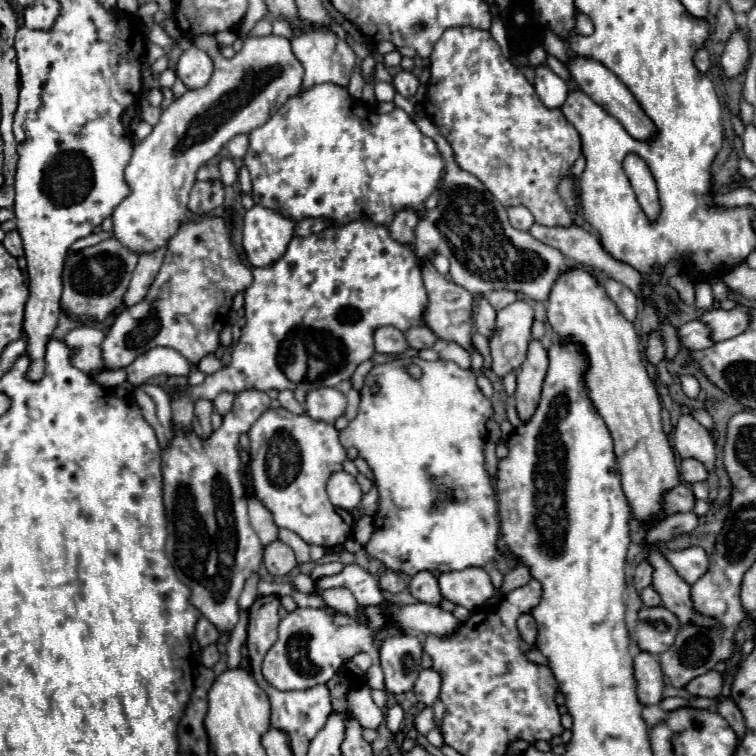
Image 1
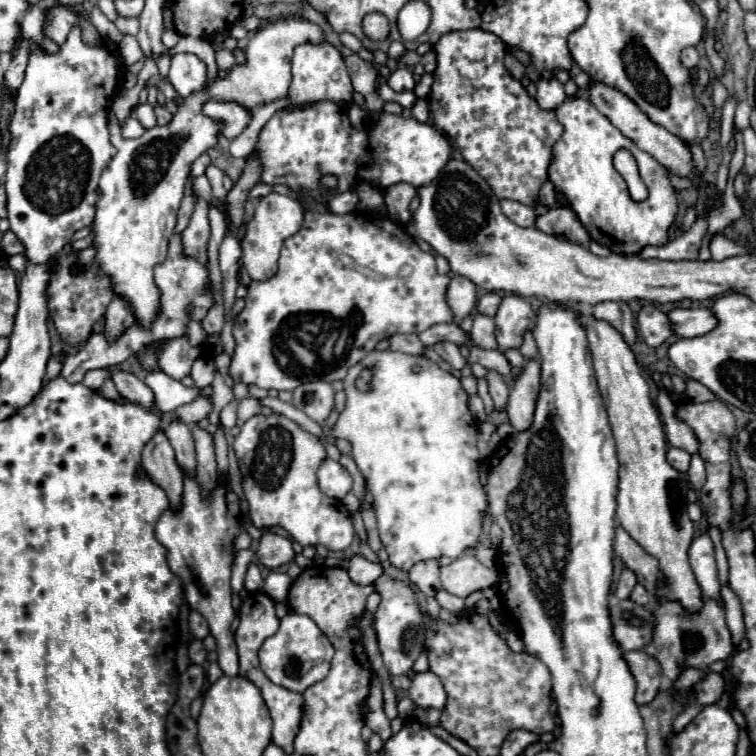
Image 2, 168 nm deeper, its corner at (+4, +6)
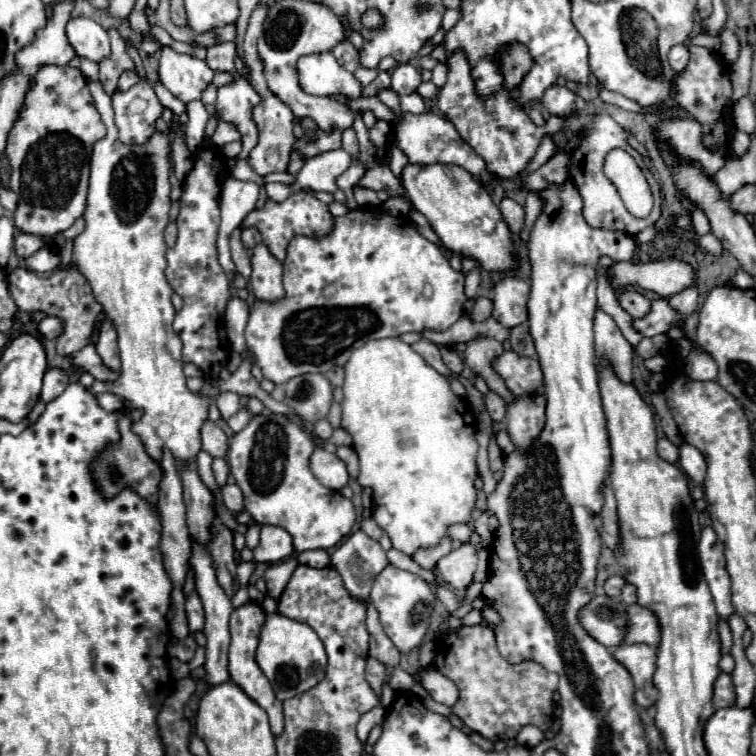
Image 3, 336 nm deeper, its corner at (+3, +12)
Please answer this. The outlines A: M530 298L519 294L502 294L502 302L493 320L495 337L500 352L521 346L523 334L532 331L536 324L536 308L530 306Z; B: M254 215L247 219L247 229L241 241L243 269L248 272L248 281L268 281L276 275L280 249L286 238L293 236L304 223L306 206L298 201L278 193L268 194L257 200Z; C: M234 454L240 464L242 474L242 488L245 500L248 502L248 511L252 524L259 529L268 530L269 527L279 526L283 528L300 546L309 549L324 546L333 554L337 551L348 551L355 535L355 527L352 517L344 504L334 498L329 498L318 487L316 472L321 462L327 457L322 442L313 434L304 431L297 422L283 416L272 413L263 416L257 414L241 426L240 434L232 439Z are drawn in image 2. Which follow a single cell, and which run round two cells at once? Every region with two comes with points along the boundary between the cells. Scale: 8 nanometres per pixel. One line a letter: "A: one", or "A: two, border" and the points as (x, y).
A: one
B: one
C: one

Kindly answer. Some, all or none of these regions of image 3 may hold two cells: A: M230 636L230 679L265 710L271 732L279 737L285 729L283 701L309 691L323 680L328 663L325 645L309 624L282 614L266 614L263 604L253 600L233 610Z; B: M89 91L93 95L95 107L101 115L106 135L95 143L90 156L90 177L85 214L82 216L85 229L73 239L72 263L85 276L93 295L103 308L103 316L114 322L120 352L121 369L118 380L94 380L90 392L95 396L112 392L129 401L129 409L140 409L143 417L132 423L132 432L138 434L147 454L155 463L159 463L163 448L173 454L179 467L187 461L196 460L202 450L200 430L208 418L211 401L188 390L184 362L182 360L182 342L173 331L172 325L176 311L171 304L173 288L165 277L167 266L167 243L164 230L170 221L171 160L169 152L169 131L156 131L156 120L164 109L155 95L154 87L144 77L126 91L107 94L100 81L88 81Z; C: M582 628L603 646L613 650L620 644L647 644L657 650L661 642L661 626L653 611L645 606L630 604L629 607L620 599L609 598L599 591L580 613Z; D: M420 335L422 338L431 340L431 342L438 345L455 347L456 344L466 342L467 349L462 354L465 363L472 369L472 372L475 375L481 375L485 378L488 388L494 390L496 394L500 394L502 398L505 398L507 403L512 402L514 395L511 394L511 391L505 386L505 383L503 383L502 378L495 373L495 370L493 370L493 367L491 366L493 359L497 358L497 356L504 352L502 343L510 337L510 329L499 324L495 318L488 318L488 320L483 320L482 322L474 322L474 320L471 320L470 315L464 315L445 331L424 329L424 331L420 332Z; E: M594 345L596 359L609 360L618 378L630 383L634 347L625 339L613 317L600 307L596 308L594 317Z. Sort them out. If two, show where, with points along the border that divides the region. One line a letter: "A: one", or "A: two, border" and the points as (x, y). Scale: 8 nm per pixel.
A: two, border (267, 614), (260, 629), (254, 659), (268, 680), (273, 693), (282, 701)
B: two, border (112, 94), (113, 118), (117, 128), (117, 139), (120, 142), (140, 144), (155, 131)
C: two, border (627, 606), (626, 611), (629, 625), (624, 636), (624, 642)
D: two, border (466, 342), (473, 338), (484, 336), (491, 336), (502, 342)
E: one

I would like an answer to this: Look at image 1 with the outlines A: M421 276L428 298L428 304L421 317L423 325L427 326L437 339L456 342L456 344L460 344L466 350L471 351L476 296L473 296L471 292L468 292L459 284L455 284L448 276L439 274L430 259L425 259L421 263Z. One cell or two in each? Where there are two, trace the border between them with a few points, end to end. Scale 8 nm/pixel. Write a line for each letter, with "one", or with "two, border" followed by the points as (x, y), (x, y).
A: one

